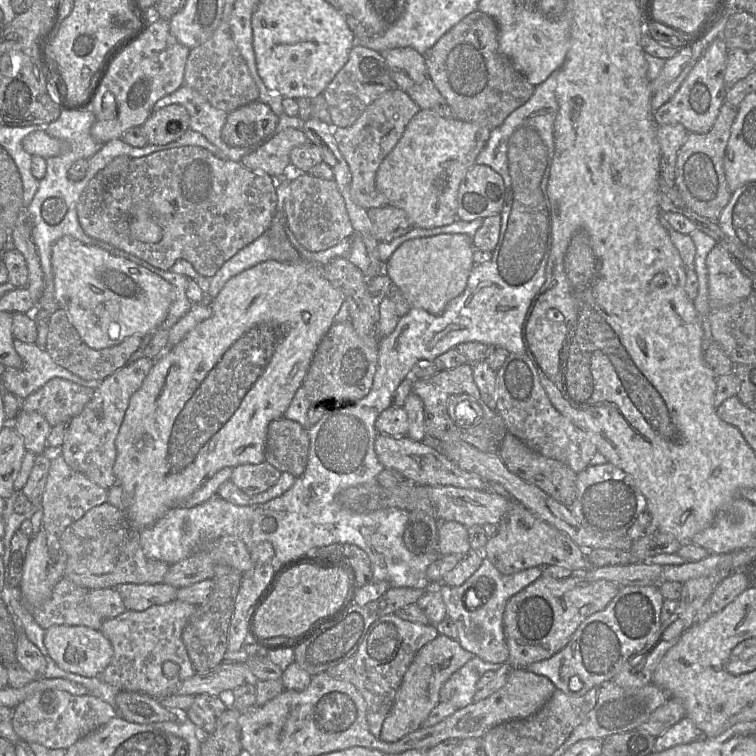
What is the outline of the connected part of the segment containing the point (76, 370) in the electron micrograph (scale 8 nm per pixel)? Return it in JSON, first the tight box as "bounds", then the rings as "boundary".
{"bounds":[44,309,144,380],"boundary":[[[57,309],[50,317],[44,350],[52,360],[84,380],[104,380],[125,366],[132,354],[140,347],[144,335],[134,334],[118,345],[101,350],[92,349],[80,337],[64,309]]]}

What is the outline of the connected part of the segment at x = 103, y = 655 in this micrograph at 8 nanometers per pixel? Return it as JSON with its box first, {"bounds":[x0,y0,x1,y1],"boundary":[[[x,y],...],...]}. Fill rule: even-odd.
{"bounds":[44,626,113,678],"boundary":[[[53,626],[46,630],[44,644],[59,668],[87,678],[100,677],[113,657],[111,642],[100,630],[86,626]]]}

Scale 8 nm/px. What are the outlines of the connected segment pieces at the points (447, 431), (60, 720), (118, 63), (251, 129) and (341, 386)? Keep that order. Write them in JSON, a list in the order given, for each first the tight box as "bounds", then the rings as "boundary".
[{"bounds":[411,364,508,453],"boundary":[[[471,364],[441,370],[429,378],[413,379],[411,392],[418,395],[424,405],[426,435],[439,442],[466,442],[485,453],[498,453],[508,433],[503,418],[482,400],[474,381]]]},{"bounds":[11,689,116,749],"boundary":[[[47,689],[34,693],[17,705],[11,722],[20,739],[28,743],[36,742],[49,749],[68,749],[116,716],[114,707],[95,696],[72,695],[59,689]]]},{"bounds":[90,16,190,144],"boundary":[[[153,16],[142,36],[113,61],[91,108],[95,122],[90,132],[96,141],[105,144],[132,127],[141,127],[155,103],[184,84],[190,49],[172,35],[169,25],[169,21]]]},{"bounds":[221,100,278,147],"boundary":[[[256,100],[228,113],[221,138],[231,147],[255,147],[275,134],[278,119],[268,105]]]},{"bounds":[302,320,379,408],"boundary":[[[350,320],[333,324],[320,341],[302,383],[308,400],[314,405],[327,403],[347,408],[365,397],[376,372],[379,341],[374,334],[358,335]]]}]

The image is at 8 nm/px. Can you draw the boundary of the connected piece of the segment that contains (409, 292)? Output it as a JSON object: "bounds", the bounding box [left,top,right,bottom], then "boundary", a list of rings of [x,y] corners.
{"bounds":[384,234,475,315],"boundary":[[[438,234],[414,238],[398,247],[385,263],[384,272],[402,292],[411,308],[441,315],[447,304],[463,293],[474,267],[475,247],[466,234]]]}

